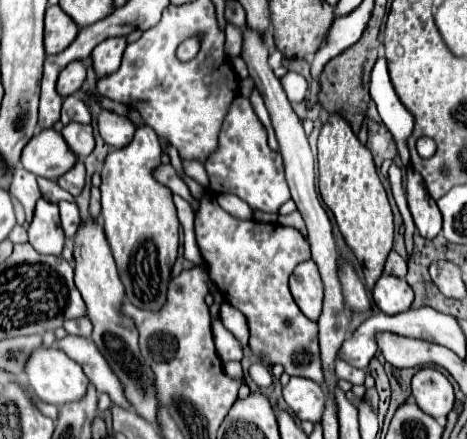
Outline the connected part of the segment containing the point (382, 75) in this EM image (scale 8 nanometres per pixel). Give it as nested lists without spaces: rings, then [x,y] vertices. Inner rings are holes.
[[[378,57],[374,69],[372,69],[372,81],[370,81],[370,95],[378,107],[378,113],[388,127],[388,131],[394,135],[396,147],[404,167],[410,165],[410,153],[406,147],[406,139],[410,137],[414,129],[414,115],[402,105],[398,99],[390,75],[388,75],[388,65],[386,57]]]

